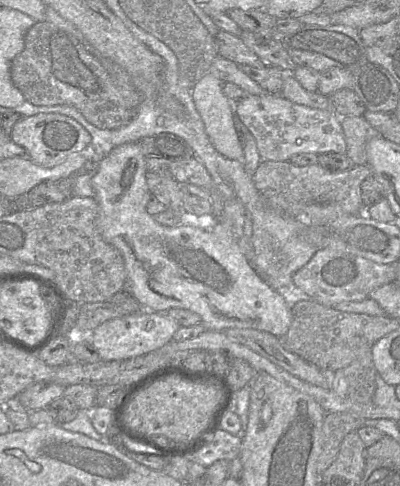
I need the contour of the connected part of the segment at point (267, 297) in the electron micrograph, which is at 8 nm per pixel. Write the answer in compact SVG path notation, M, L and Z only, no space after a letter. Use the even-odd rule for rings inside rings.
M139 142L115 147L100 162L91 185L98 203L96 228L103 240L121 253L126 269L124 288L135 297L145 311L166 313L171 309L186 309L198 314L206 330L225 331L230 328L254 329L283 336L292 323L290 301L262 280L242 253L226 222L218 222L211 230L185 224L166 227L157 223L146 211L146 165Z

